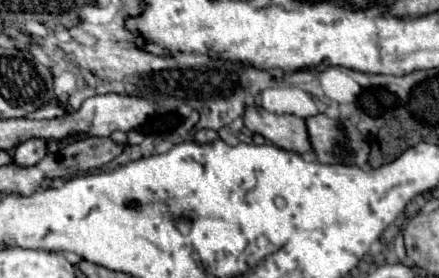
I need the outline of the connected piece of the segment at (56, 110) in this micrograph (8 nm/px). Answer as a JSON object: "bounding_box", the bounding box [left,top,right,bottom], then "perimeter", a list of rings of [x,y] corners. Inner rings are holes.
{"bounding_box":[28,104,66,119],"perimeter":[[[51,104],[45,107],[38,108],[38,110],[28,114],[28,118],[32,119],[52,119],[66,114],[66,110],[59,104]]]}

